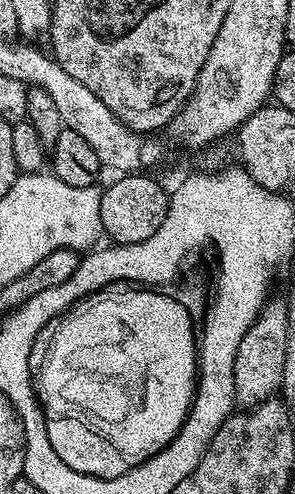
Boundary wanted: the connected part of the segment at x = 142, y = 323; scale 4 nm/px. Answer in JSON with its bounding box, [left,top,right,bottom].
[28,277,204,470]

